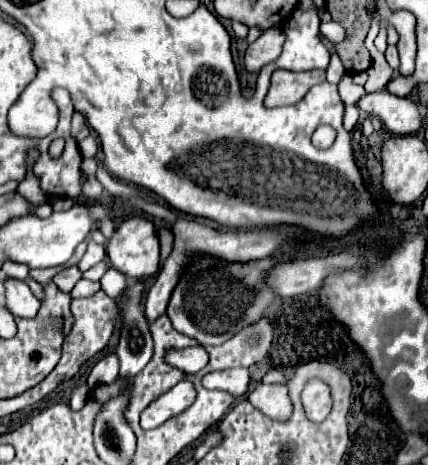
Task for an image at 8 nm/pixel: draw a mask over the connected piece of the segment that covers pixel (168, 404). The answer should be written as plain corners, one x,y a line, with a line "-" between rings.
184,379
174,389
170,389
160,399
156,399
156,403
152,403
142,411
142,419
140,419
142,429
154,429
164,421
180,415
180,411
186,411
194,403
194,399
196,399
194,385

